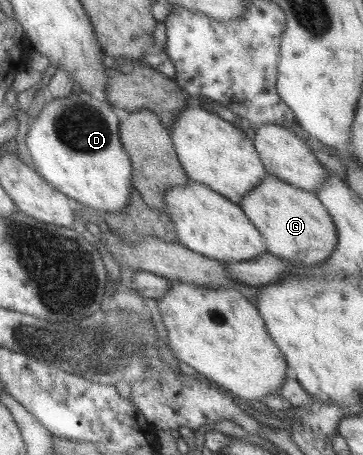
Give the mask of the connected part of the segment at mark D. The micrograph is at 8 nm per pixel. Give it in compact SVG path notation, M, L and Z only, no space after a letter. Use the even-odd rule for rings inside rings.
M70 92L61 98L46 98L37 118L29 120L26 148L30 152L33 168L55 190L70 200L76 200L87 208L94 208L101 215L119 213L129 202L132 191L132 164L122 147L118 127L119 120L107 100L99 101L86 92Z

